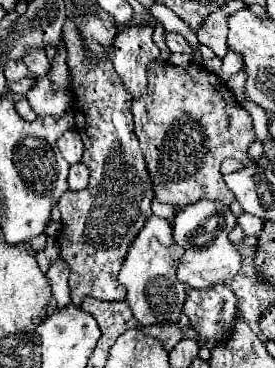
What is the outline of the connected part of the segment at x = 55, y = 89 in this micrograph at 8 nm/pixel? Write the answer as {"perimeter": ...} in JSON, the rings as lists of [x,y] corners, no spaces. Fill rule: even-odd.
{"perimeter":[[[64,47],[58,49],[48,77],[44,79],[38,77],[38,85],[26,95],[26,99],[40,119],[44,117],[60,119],[66,113],[66,109],[70,107],[70,97],[68,97],[68,67]]]}

